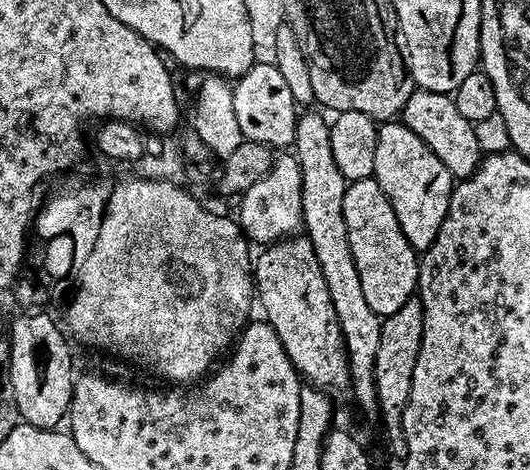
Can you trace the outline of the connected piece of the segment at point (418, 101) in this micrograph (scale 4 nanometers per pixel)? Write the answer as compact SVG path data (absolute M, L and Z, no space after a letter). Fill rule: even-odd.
M422 88L411 90L408 101L400 112L401 122L412 129L448 169L453 178L466 179L479 166L482 160L480 141L475 126L460 116L453 98L449 94L438 94Z

